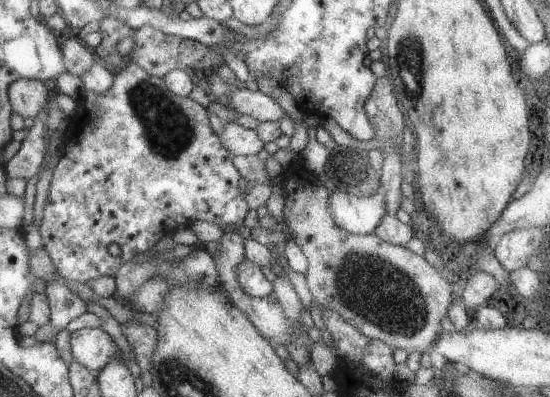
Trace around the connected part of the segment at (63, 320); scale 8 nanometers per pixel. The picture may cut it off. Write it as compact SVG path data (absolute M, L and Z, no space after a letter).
M62 277L58 281L48 284L46 295L53 311L50 325L54 329L67 329L74 319L88 311L86 309L86 301L82 297L78 297L76 293L72 293L68 289L68 285L63 283Z

